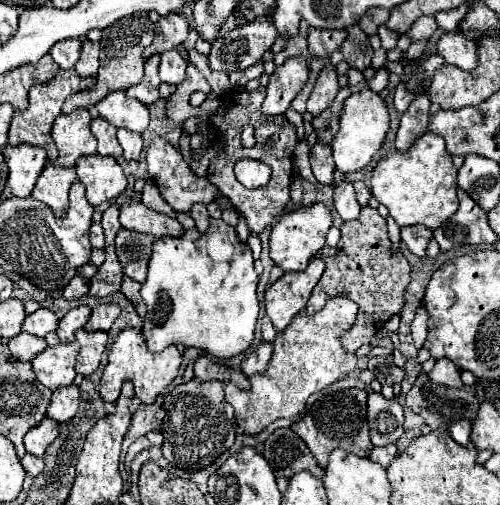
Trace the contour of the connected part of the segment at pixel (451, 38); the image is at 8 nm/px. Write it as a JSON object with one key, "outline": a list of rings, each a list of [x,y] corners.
{"outline":[[[447,32],[437,42],[437,52],[445,58],[447,64],[453,64],[465,72],[475,70],[477,66],[477,42],[467,40],[461,32]]]}

